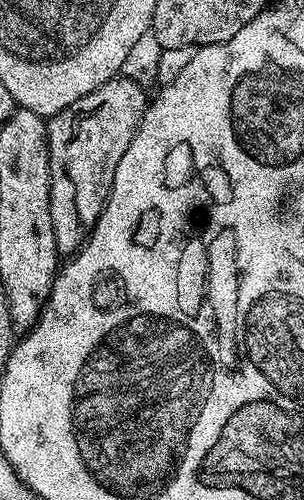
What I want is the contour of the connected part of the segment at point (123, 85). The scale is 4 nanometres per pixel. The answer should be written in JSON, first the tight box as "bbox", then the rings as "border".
{"bbox":[47,76,150,256],"border":[[[117,76],[102,84],[102,88],[94,88],[82,100],[74,100],[70,108],[62,108],[62,112],[47,119],[48,147],[50,148],[50,220],[54,224],[54,240],[61,256],[71,256],[83,246],[88,233],[94,228],[98,216],[102,216],[104,205],[114,184],[114,172],[118,168],[118,160],[122,160],[122,152],[130,148],[130,140],[138,132],[148,110],[150,94],[143,85],[132,79]]]}

